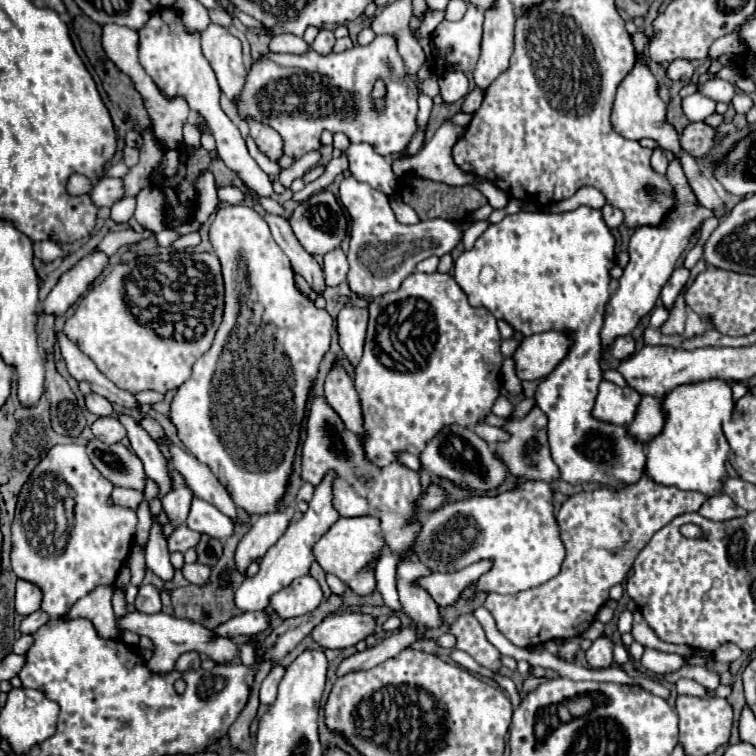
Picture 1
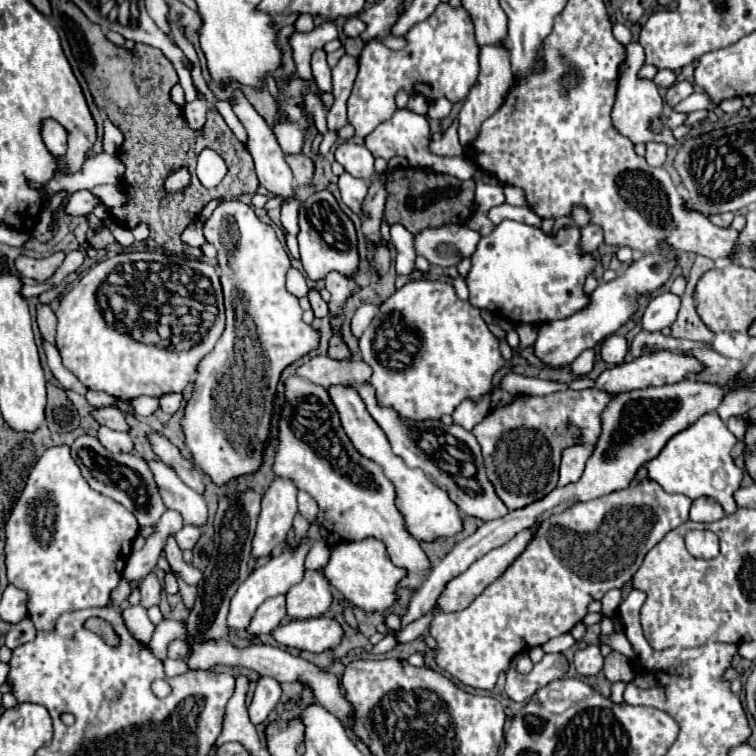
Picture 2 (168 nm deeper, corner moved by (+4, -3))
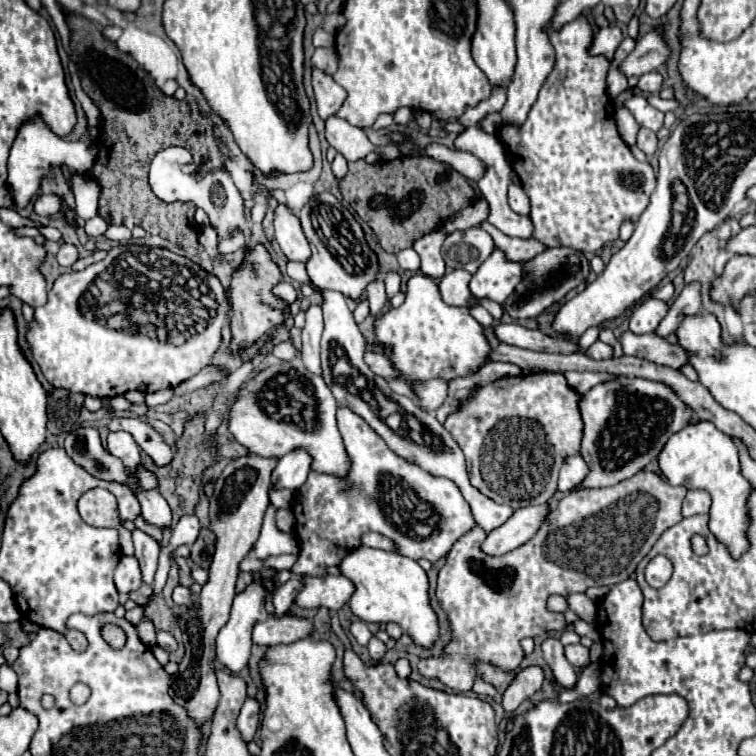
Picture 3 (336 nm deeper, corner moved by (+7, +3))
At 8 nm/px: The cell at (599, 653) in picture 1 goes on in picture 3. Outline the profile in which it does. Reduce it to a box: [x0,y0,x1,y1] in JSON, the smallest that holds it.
[565,644,589,668]

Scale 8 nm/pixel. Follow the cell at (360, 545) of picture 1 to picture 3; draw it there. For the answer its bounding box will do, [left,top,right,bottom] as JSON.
[339,546,439,650]

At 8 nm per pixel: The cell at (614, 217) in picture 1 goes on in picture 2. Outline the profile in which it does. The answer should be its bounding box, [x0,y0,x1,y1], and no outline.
[580,224,604,252]

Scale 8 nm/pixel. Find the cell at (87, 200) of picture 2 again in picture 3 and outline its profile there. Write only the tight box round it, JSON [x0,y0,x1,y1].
[31,194,63,218]

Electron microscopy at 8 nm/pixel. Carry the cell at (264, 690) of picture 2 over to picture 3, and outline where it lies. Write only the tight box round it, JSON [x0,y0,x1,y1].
[237,698,259,744]

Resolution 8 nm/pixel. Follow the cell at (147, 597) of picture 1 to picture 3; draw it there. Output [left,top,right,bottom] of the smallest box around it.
[131,528,161,584]

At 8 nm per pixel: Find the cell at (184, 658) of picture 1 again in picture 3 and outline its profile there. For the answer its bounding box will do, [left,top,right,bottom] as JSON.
[157,630,177,654]

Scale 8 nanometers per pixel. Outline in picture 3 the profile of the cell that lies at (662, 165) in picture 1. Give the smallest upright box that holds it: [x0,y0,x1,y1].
[637,128,657,156]

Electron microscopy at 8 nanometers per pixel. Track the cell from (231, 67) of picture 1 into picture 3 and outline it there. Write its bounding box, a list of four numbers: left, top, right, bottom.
[275,204,311,264]

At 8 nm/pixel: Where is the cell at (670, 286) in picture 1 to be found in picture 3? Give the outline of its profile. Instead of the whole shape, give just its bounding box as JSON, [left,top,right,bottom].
[629,298,669,334]

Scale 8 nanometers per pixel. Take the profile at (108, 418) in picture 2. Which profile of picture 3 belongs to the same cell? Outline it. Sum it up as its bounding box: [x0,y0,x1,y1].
[109,418,175,466]

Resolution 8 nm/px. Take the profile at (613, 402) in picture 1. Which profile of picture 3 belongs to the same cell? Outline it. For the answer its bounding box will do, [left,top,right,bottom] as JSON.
[443,374,583,508]

